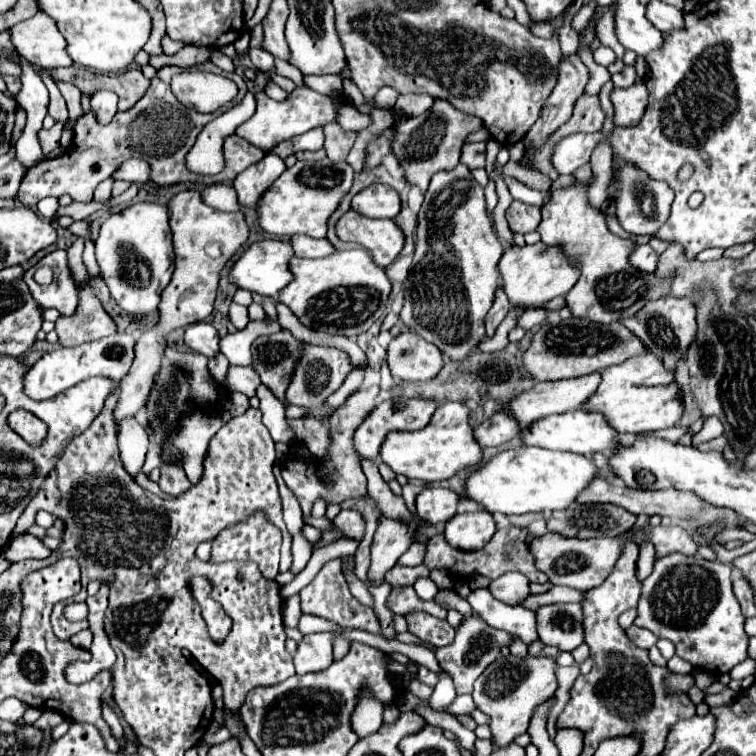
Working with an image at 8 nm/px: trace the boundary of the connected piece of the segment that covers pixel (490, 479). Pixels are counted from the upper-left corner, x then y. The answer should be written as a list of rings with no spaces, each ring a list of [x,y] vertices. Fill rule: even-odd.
[[[520,446],[494,456],[466,480],[466,498],[480,502],[488,512],[524,514],[566,510],[576,496],[596,478],[598,466],[582,454],[554,452],[536,446]]]

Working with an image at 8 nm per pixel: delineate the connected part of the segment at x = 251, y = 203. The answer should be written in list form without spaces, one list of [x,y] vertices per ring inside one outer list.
[[[268,154],[254,166],[246,168],[234,180],[234,188],[238,192],[238,204],[254,210],[254,206],[258,206],[258,198],[262,198],[262,194],[272,186],[272,182],[284,170],[286,170],[286,166],[276,154]]]

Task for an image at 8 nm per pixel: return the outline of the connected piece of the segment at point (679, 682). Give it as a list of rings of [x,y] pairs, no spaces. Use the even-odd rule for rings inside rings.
[[[670,674],[666,686],[674,692],[688,692],[694,686],[694,678],[690,674]]]

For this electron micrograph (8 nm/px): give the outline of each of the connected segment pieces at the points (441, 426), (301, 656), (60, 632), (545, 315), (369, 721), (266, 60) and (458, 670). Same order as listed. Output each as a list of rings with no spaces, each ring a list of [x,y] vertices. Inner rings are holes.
[[[447,402],[436,409],[430,424],[418,432],[390,432],[380,448],[382,460],[396,472],[408,478],[424,482],[440,482],[454,476],[458,470],[476,466],[482,462],[482,446],[474,438],[474,428],[465,422],[469,419],[468,408],[458,402]]]
[[[334,632],[304,636],[304,640],[298,644],[298,650],[294,654],[296,674],[302,676],[308,672],[326,670],[326,666],[330,666],[332,662],[332,642],[335,638]]]
[[[62,610],[54,612],[52,616],[52,626],[54,626],[54,634],[60,638],[60,640],[66,640],[70,636],[74,636],[76,632],[88,628],[88,622],[68,622],[62,614]]]
[[[528,310],[528,312],[522,312],[520,316],[518,316],[518,322],[516,322],[516,326],[522,326],[522,328],[532,328],[532,326],[536,326],[536,324],[542,324],[542,322],[546,322],[550,318],[550,312],[548,310]]]
[[[370,696],[362,698],[352,714],[352,728],[358,736],[374,734],[382,726],[382,704],[374,702]]]
[[[250,48],[248,56],[250,56],[256,70],[260,70],[260,72],[272,72],[274,70],[274,58],[272,58],[272,54],[266,54],[266,50]]]
[[[478,614],[466,616],[462,620],[462,624],[456,628],[454,642],[450,646],[444,646],[444,648],[436,650],[436,658],[438,658],[440,666],[454,680],[456,694],[470,694],[472,692],[474,680],[486,670],[486,666],[490,666],[500,656],[500,648],[502,646],[510,646],[510,638],[514,638],[510,632],[488,626]]]

